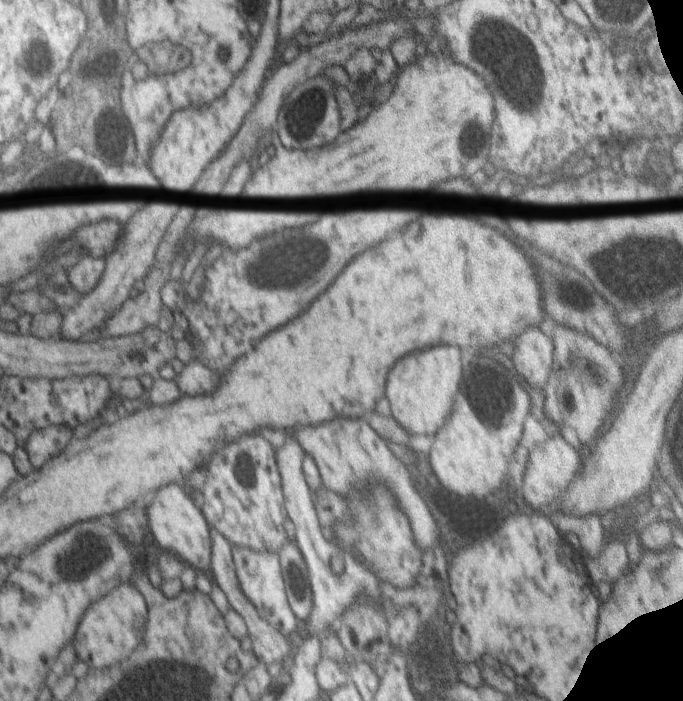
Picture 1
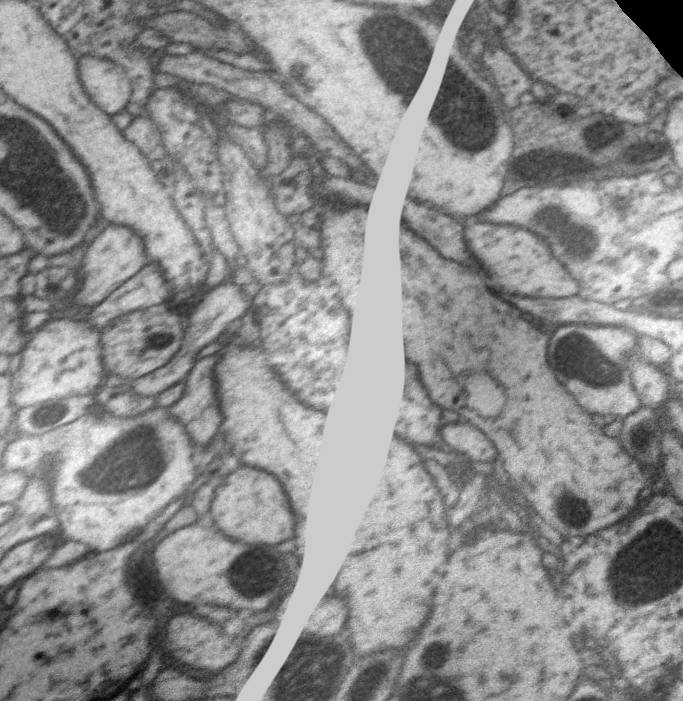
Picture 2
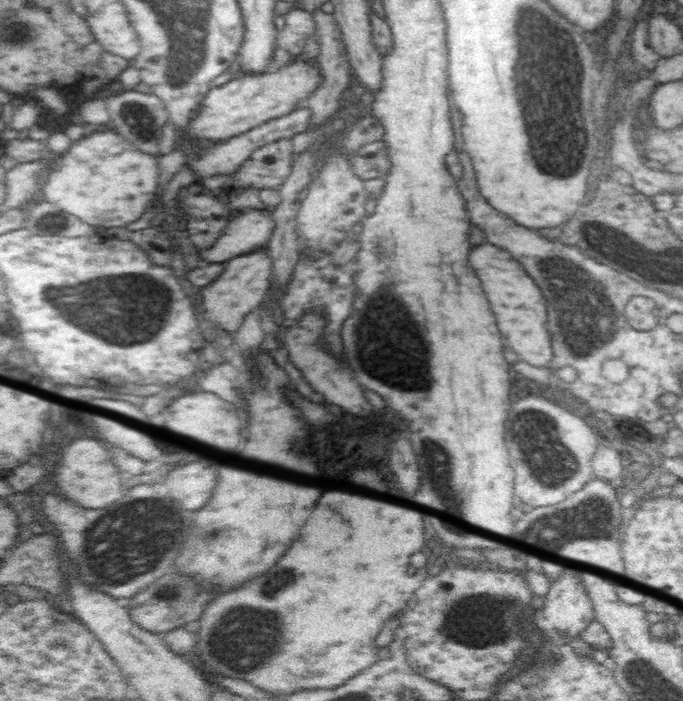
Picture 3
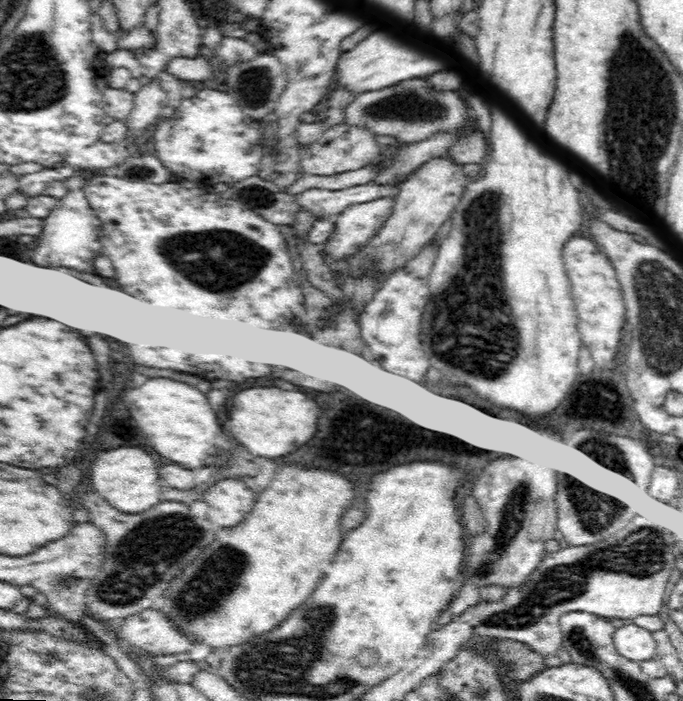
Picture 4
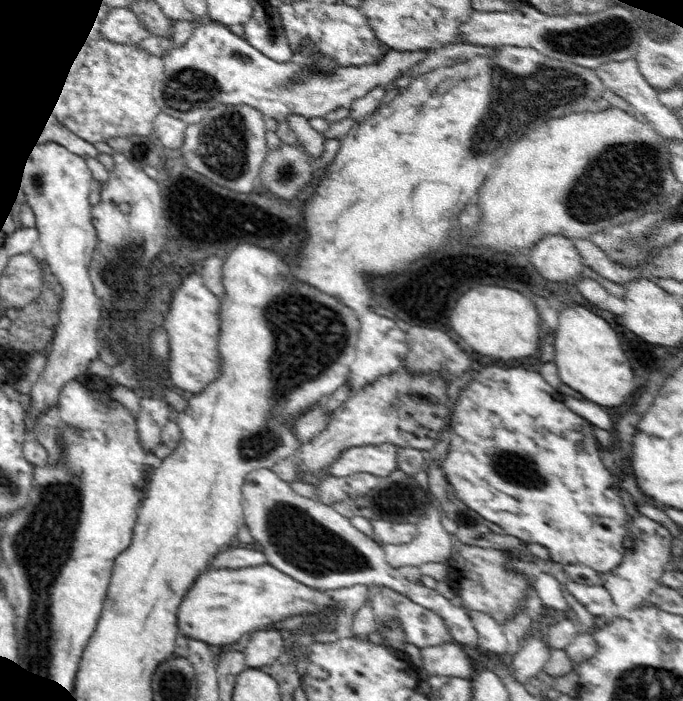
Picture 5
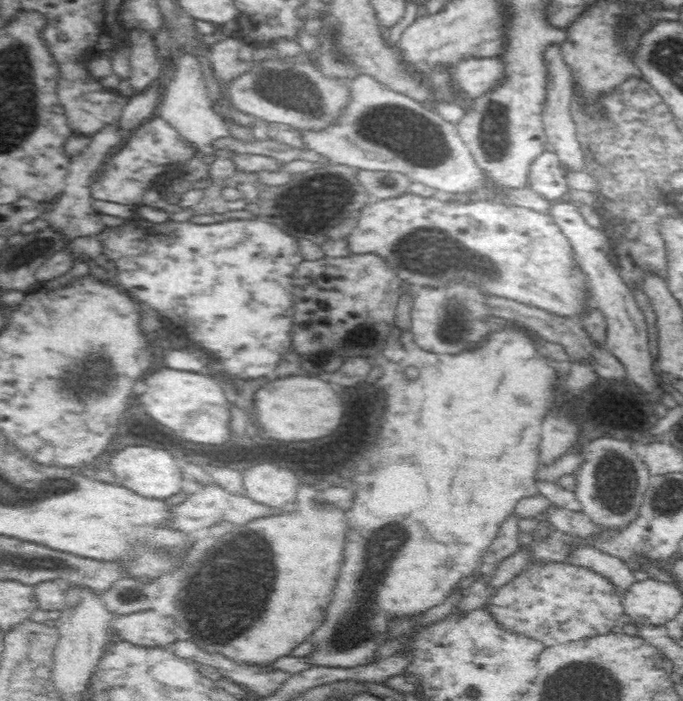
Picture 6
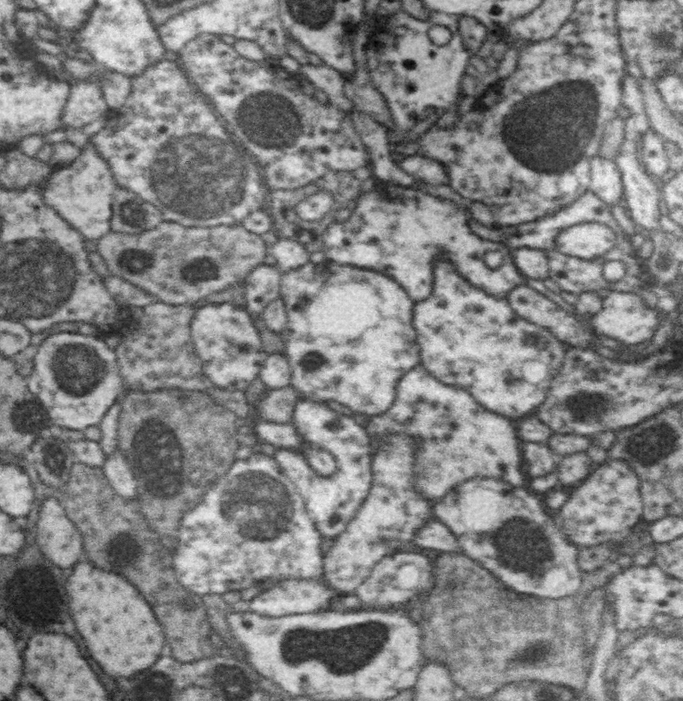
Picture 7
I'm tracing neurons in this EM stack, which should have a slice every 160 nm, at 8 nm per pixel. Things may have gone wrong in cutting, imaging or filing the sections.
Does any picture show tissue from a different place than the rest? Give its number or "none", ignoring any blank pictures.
7

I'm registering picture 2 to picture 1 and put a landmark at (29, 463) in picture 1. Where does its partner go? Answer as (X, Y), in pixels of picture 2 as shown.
(117, 128)

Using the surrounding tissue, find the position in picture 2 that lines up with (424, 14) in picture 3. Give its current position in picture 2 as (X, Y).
(249, 50)

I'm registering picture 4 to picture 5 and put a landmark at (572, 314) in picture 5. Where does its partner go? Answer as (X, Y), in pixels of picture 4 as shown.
(213, 453)

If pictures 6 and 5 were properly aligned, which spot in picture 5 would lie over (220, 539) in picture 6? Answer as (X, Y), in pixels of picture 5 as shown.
(609, 221)

